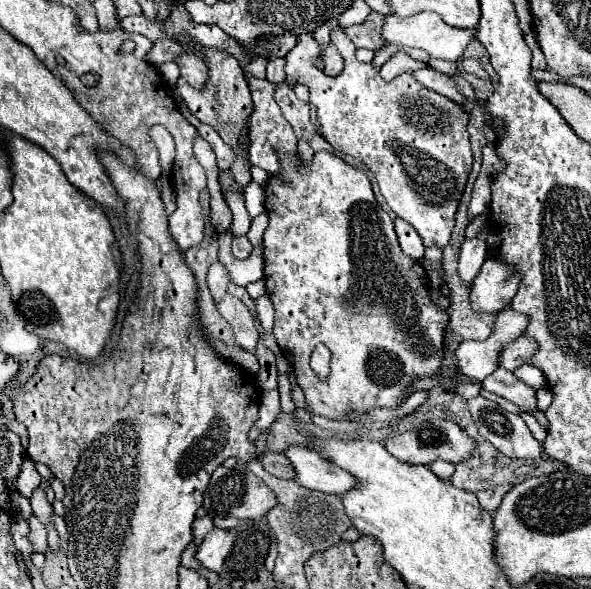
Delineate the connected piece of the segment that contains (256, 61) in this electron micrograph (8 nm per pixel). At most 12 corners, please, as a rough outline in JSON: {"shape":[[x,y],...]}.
{"shape":[[257,56],[243,69],[264,79],[266,58]]}

